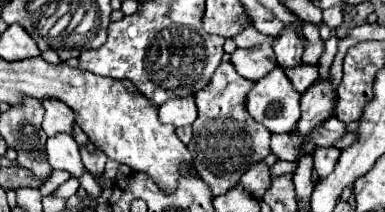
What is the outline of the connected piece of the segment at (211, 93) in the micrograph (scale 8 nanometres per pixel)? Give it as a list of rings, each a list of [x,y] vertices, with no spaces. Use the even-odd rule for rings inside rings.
[[[222,61],[210,83],[194,95],[198,105],[198,119],[192,125],[194,137],[188,145],[188,151],[192,153],[192,165],[212,187],[214,195],[224,195],[240,181],[252,161],[262,161],[272,153],[270,131],[264,125],[258,125],[246,111],[246,95],[252,85],[252,81],[236,73],[230,61]]]

